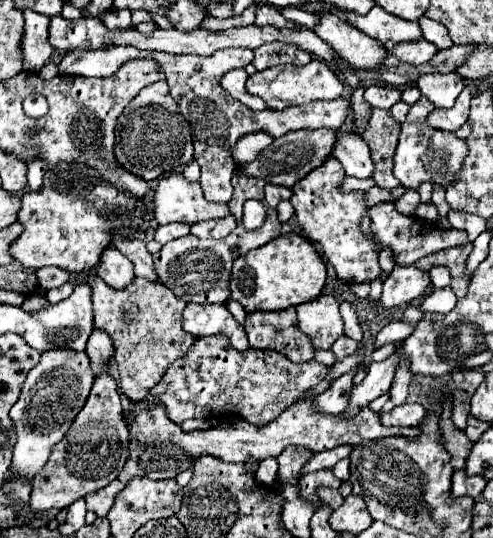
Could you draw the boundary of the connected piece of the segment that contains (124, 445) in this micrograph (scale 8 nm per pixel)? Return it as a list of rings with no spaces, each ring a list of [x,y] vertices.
[[[108,368],[102,370],[102,376],[94,380],[94,388],[72,422],[66,436],[54,444],[52,454],[44,468],[34,476],[34,488],[30,496],[30,506],[34,512],[44,512],[50,508],[66,508],[74,500],[86,498],[92,492],[102,490],[112,480],[118,478],[124,468],[130,452],[130,430],[122,416],[122,404],[116,380],[110,376]]]

